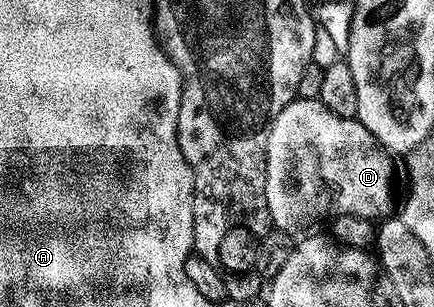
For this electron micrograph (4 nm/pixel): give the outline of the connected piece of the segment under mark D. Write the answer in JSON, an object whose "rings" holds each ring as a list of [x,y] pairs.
{"rings":[[[294,98],[291,104],[287,104],[287,108],[283,108],[283,112],[279,112],[279,116],[275,116],[275,120],[269,126],[269,135],[267,136],[266,200],[272,229],[294,232],[293,230],[301,230],[304,226],[309,226],[312,222],[319,221],[320,218],[329,220],[338,214],[350,214],[351,216],[359,216],[370,220],[384,220],[390,217],[394,213],[392,161],[394,162],[394,159],[381,149],[380,144],[371,136],[371,132],[367,132],[367,128],[363,128],[363,124],[358,122],[356,118],[337,117],[316,98]]]}

